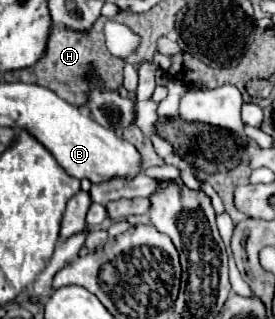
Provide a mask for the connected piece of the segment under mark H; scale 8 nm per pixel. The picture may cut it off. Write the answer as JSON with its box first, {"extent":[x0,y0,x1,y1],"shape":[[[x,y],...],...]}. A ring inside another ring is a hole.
{"extent":[29,18,125,106],"shape":[[[99,18],[89,30],[79,32],[79,30],[67,30],[53,26],[49,44],[45,50],[45,56],[29,68],[29,82],[37,82],[39,86],[45,86],[59,94],[63,100],[75,106],[85,106],[91,90],[91,82],[87,80],[87,72],[93,72],[93,78],[103,82],[105,90],[119,90],[123,84],[123,64],[125,60],[113,58],[105,46],[103,40],[103,24],[107,18]]]}

